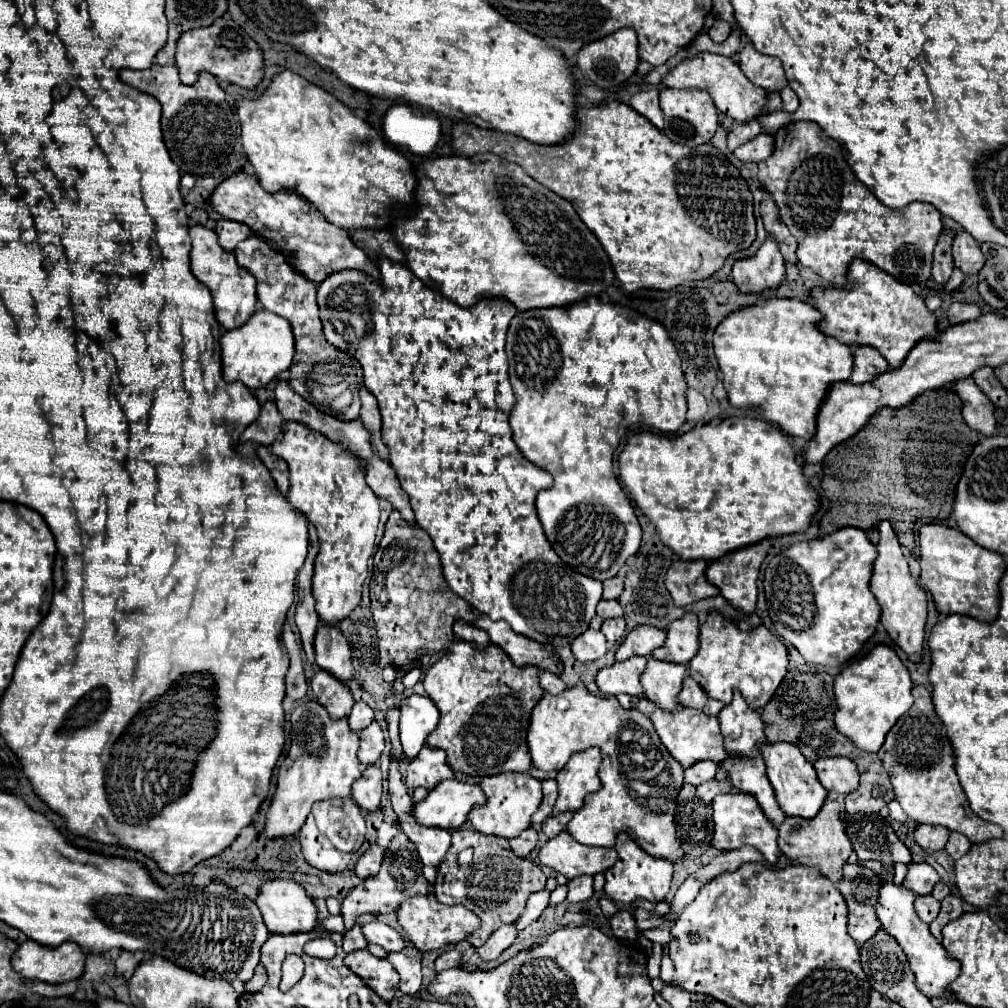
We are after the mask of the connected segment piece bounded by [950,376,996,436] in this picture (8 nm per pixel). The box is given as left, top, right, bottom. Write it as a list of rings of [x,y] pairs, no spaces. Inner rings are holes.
[[[968,376],[964,380],[956,380],[950,384],[952,390],[962,400],[962,416],[968,422],[972,430],[982,432],[984,436],[992,436],[996,430],[996,418],[994,418],[994,404],[988,400],[988,396],[976,386],[974,378]]]

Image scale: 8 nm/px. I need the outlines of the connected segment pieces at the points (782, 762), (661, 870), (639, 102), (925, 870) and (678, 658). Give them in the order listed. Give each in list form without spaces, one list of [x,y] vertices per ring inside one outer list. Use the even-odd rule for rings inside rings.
[[[780,742],[780,744],[764,744],[760,748],[764,762],[768,760],[766,772],[770,778],[770,784],[776,792],[776,802],[782,808],[784,814],[788,816],[802,816],[802,818],[814,818],[818,814],[818,810],[824,804],[826,798],[826,790],[822,788],[822,784],[816,778],[816,770],[812,766],[812,762],[808,762],[804,758],[804,754],[800,754],[800,750],[796,750],[796,746],[788,744],[788,742]]]
[[[620,832],[616,840],[616,852],[618,860],[612,866],[612,870],[606,872],[606,886],[604,892],[622,904],[632,904],[636,898],[646,898],[650,902],[662,902],[670,890],[672,874],[674,874],[674,864],[668,862],[666,858],[652,858],[650,854],[644,854],[640,846],[636,846],[636,840],[630,838],[630,834]]]
[[[644,90],[632,96],[630,106],[642,114],[644,118],[648,118],[654,126],[662,126],[662,110],[658,104],[658,90]]]
[[[912,864],[912,866],[908,866],[904,886],[914,894],[924,896],[924,894],[932,892],[932,888],[938,880],[940,880],[940,876],[930,864]]]
[[[694,612],[684,614],[668,626],[668,638],[662,648],[656,648],[652,656],[662,662],[674,662],[686,666],[700,648],[700,622]]]

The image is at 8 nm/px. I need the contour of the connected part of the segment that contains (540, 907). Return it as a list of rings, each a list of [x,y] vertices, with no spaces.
[[[540,890],[540,892],[532,894],[532,896],[528,898],[528,904],[526,904],[524,914],[516,920],[514,926],[516,926],[518,930],[524,930],[528,924],[532,924],[532,922],[544,912],[544,908],[548,906],[548,898],[550,898],[550,892],[548,892],[548,890]]]

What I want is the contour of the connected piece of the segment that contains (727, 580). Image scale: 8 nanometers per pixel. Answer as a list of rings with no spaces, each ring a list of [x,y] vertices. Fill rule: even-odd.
[[[770,538],[762,540],[762,542],[756,542],[752,546],[746,546],[746,548],[740,548],[740,550],[734,550],[718,560],[712,560],[708,564],[708,570],[706,570],[706,578],[720,588],[720,594],[732,604],[736,606],[738,610],[750,614],[754,612],[756,608],[756,580],[758,580],[758,572],[760,572],[760,566],[762,566],[762,560],[766,558],[768,554],[768,548],[770,548]]]

